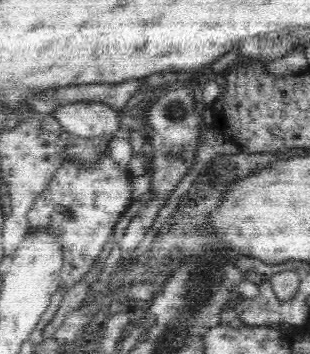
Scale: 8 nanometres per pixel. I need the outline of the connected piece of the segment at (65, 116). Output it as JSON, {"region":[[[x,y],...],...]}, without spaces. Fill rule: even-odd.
{"region":[[[81,101],[62,104],[52,115],[64,131],[90,138],[119,132],[120,112],[124,111],[113,109],[106,103]]]}

